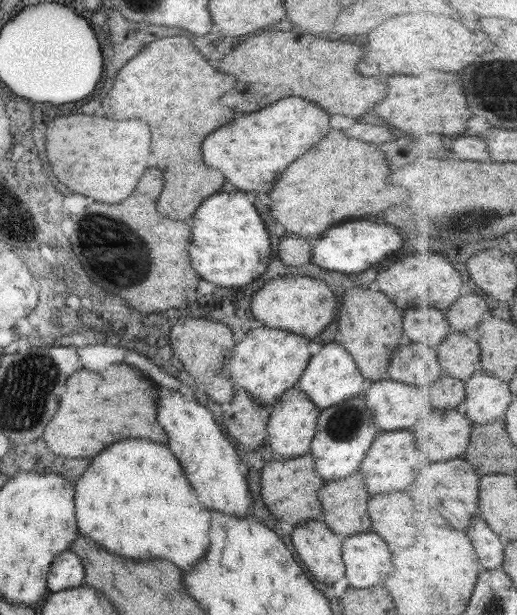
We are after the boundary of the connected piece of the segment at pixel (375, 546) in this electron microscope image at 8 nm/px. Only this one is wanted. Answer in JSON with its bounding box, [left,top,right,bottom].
[342,533,392,589]

